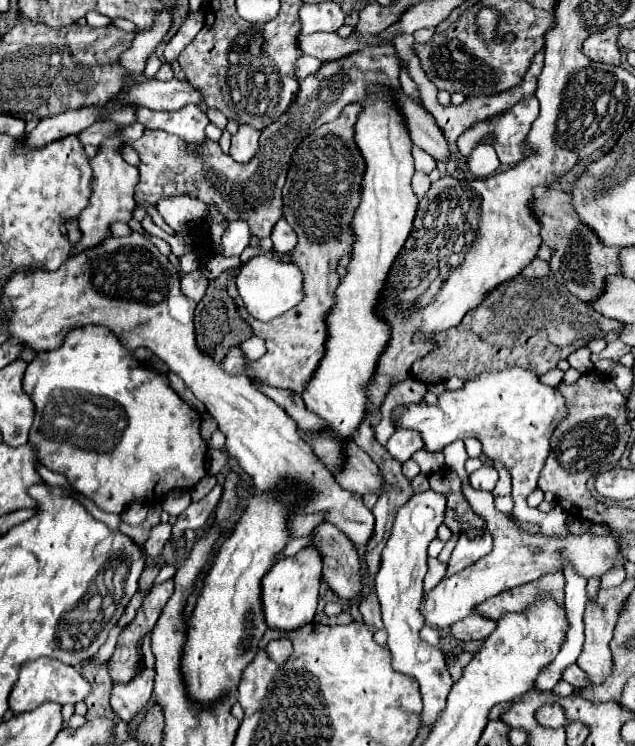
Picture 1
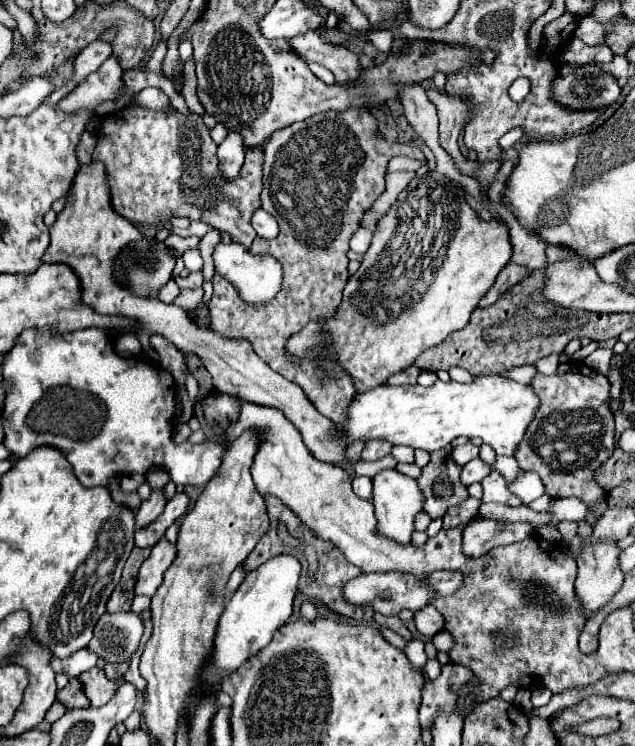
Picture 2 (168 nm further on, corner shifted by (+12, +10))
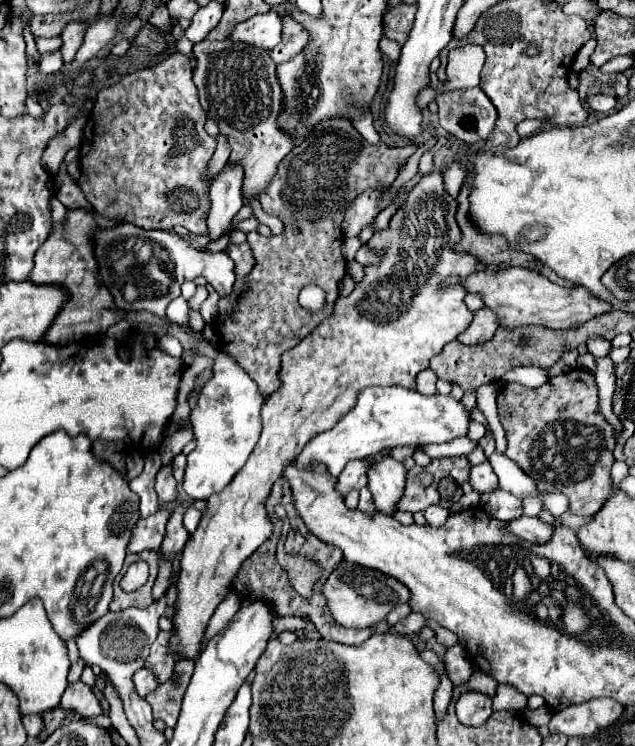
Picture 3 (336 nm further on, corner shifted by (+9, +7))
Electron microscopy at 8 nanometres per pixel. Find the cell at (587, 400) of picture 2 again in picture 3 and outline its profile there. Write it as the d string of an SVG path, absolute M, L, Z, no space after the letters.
M573 368L567 374L559 374L551 378L547 384L539 388L527 388L517 382L509 382L501 388L497 396L497 404L501 412L509 412L507 420L503 418L503 428L507 432L507 452L505 456L517 462L525 474L529 474L541 492L563 492L571 500L571 512L579 516L593 516L603 500L611 492L611 466L613 466L613 448L615 448L615 432L613 426L599 412L597 384L593 374L583 368Z

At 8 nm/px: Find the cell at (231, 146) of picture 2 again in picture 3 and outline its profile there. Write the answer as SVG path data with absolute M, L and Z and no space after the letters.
M227 162L221 174L217 174L211 182L211 212L207 218L211 240L223 234L231 218L243 206L243 196L239 196L239 188L243 188L243 172L239 172L235 164Z

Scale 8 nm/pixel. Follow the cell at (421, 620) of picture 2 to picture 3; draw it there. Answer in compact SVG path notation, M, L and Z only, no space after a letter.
M411 612L405 620L401 620L399 624L395 624L395 630L403 636L409 636L409 634L417 634L421 632L421 628L427 626L427 618L423 614L415 614Z

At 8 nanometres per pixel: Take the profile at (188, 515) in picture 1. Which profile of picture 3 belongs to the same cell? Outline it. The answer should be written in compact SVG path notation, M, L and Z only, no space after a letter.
M159 508L153 516L141 518L131 534L131 542L127 546L129 552L143 552L143 550L159 550L163 542L165 524L169 520L171 512L165 508Z

